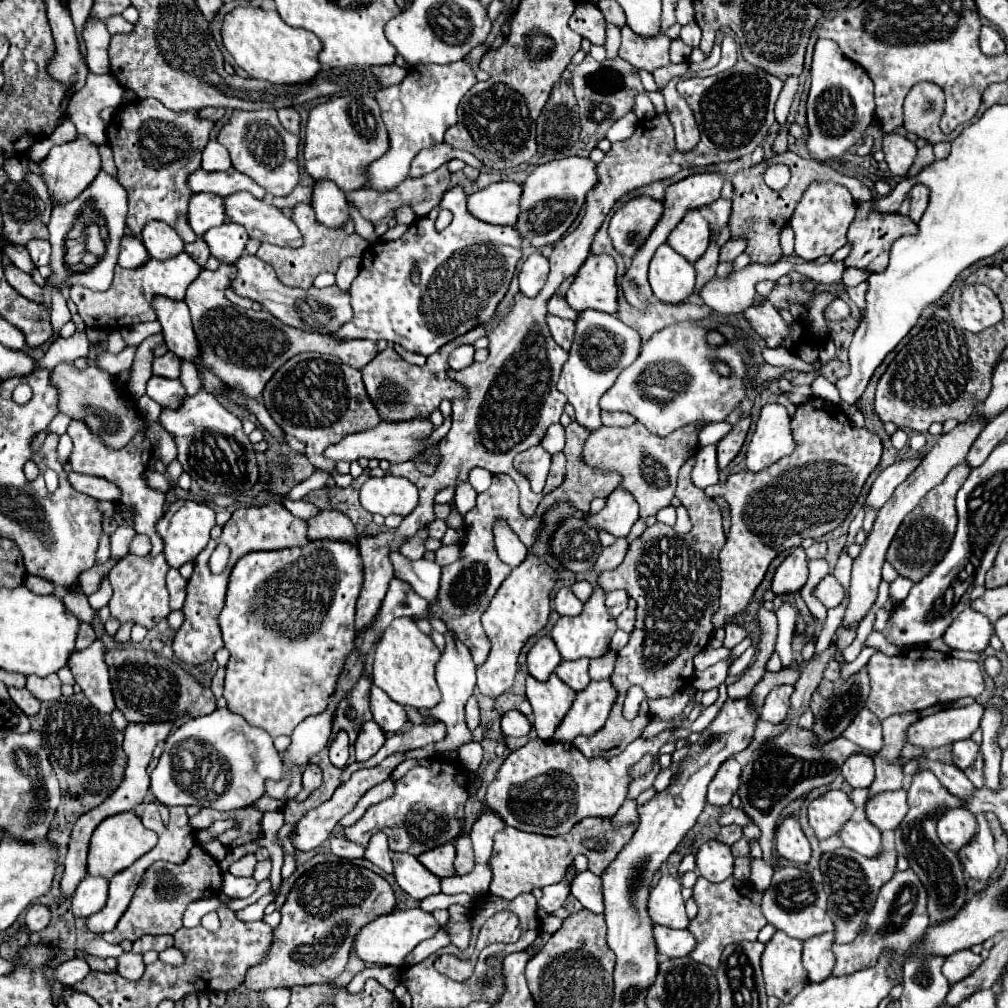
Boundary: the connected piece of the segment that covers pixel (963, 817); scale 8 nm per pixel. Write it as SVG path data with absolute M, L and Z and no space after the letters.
M950 808L938 816L936 830L940 842L948 850L958 852L976 834L976 818L966 808Z

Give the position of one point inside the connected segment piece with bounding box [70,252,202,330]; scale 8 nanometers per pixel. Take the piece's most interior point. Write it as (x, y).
(127, 302)

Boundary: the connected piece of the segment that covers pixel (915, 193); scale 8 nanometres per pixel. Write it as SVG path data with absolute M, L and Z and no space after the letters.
M916 184L910 192L908 192L908 196L906 196L906 200L902 202L902 206L900 206L900 214L906 214L906 216L910 216L914 222L918 222L920 218L922 218L922 214L924 214L924 210L926 210L926 206L928 206L928 194L930 194L930 190L924 186L924 184Z

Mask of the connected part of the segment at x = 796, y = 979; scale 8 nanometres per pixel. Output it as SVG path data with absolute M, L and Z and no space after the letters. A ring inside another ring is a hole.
M778 930L762 954L762 974L768 996L790 1002L802 992L808 984L808 974L802 966L802 940Z

